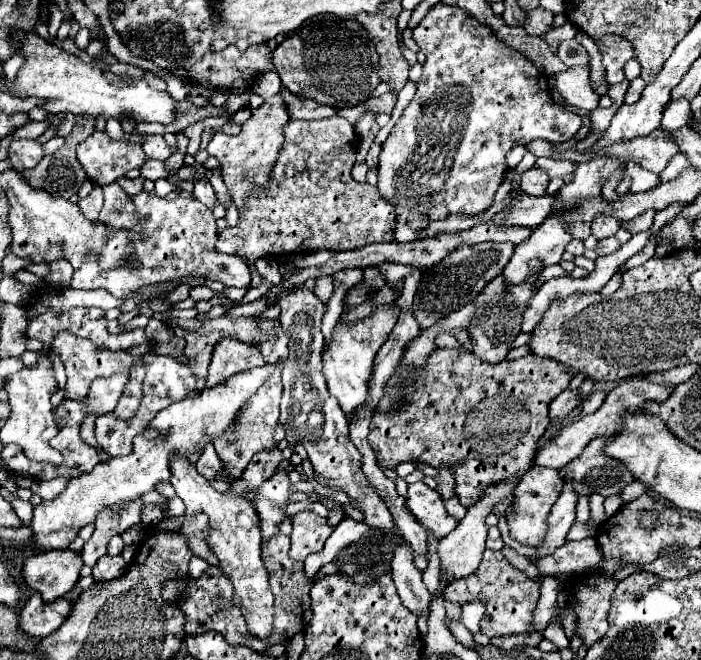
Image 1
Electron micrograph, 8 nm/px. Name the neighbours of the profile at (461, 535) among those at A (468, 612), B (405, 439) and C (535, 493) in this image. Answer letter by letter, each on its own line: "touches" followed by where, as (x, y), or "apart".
A: apart
B: touches (490, 485)
C: touches (516, 485)

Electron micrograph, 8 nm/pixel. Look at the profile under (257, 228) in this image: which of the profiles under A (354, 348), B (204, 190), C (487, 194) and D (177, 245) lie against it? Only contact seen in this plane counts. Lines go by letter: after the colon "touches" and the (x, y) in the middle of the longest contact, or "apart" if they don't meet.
A: apart
B: apart
C: touches (390, 206)
D: touches (225, 252)

